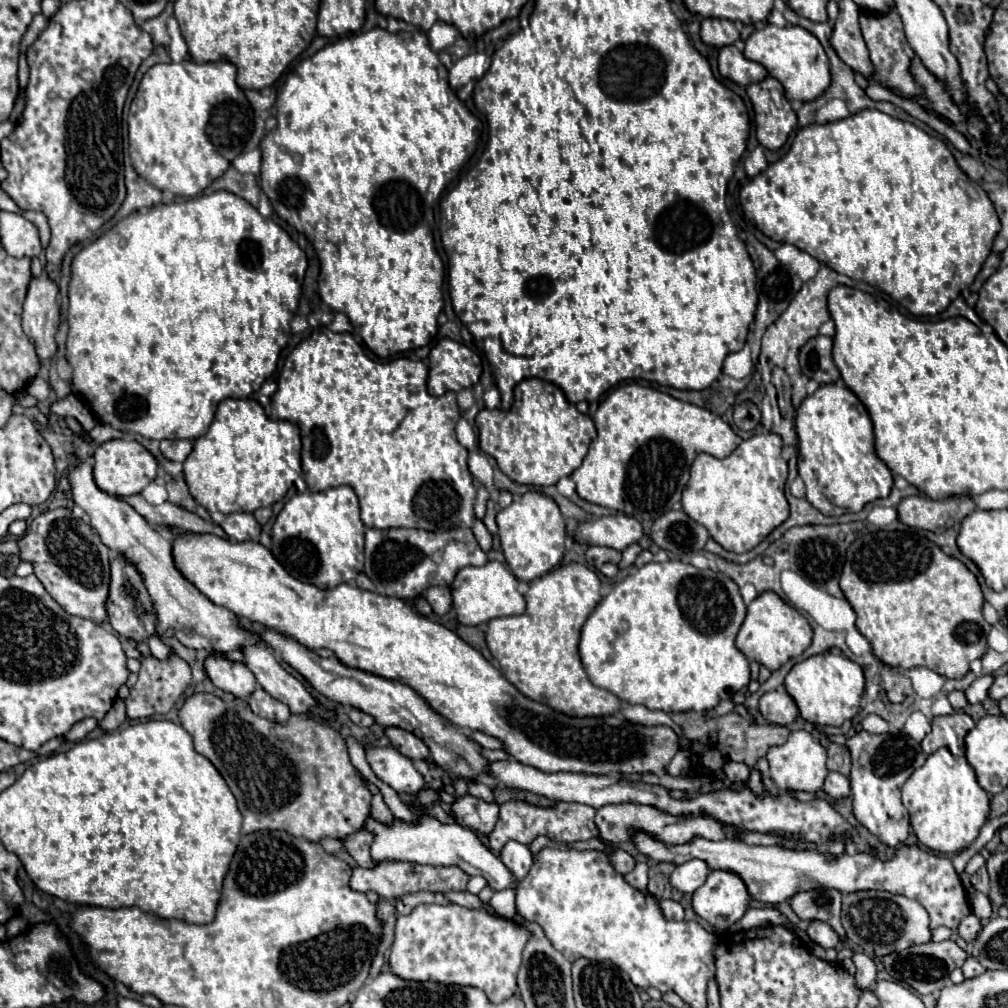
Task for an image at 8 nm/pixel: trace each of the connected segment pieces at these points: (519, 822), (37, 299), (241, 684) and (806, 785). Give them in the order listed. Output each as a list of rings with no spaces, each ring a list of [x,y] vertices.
[[[506,802],[500,808],[500,818],[494,830],[488,834],[488,846],[494,852],[500,852],[508,840],[516,840],[522,844],[530,844],[538,834],[548,836],[554,842],[576,842],[576,840],[590,840],[598,838],[598,828],[594,824],[594,808],[574,802],[558,802],[554,808],[538,808],[526,802]]]
[[[32,278],[28,294],[24,300],[22,328],[26,336],[34,342],[36,352],[42,360],[54,356],[56,352],[56,330],[60,324],[60,306],[56,302],[58,284],[48,278]]]
[[[206,658],[206,674],[224,692],[234,694],[236,698],[248,698],[256,688],[254,674],[242,662],[228,662],[224,658]]]
[[[798,730],[790,732],[786,744],[772,746],[766,754],[770,764],[770,778],[778,786],[778,790],[804,790],[804,792],[816,792],[822,788],[824,778],[828,774],[826,768],[826,750],[824,746],[812,738],[810,732]]]

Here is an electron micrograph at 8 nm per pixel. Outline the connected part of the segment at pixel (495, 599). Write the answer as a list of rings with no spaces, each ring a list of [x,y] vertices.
[[[490,560],[484,566],[468,566],[468,568],[460,568],[460,572],[456,572],[452,584],[452,608],[456,612],[456,618],[460,624],[466,626],[478,626],[478,624],[486,624],[492,618],[500,618],[500,616],[514,616],[514,614],[522,614],[526,608],[524,596],[518,592],[518,580],[516,576],[508,570],[508,566]]]

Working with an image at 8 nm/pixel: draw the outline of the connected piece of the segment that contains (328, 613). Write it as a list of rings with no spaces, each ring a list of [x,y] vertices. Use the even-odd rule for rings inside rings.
[[[186,534],[174,542],[172,548],[174,562],[178,570],[190,580],[204,596],[208,596],[216,606],[232,610],[240,618],[248,618],[266,628],[276,628],[282,634],[296,638],[310,650],[330,648],[338,660],[350,668],[360,668],[376,676],[404,682],[414,688],[428,704],[458,728],[480,730],[502,742],[504,750],[520,764],[534,766],[542,772],[578,772],[578,774],[654,774],[664,776],[668,762],[678,752],[678,736],[670,726],[642,726],[628,722],[622,714],[602,718],[572,718],[568,714],[556,712],[550,706],[524,698],[504,676],[498,672],[476,648],[466,644],[460,636],[450,632],[446,626],[416,614],[398,598],[380,596],[376,592],[360,590],[350,584],[338,584],[332,590],[320,590],[312,584],[304,584],[292,578],[272,556],[268,548],[252,540],[230,542],[212,534]]]

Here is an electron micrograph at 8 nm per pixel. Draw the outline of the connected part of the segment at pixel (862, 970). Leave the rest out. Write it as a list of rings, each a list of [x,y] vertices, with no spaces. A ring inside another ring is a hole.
[[[854,952],[854,964],[856,964],[856,986],[860,990],[868,990],[872,988],[872,984],[876,982],[876,964],[872,958],[868,958],[866,954]]]

